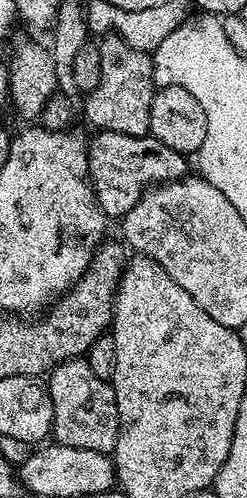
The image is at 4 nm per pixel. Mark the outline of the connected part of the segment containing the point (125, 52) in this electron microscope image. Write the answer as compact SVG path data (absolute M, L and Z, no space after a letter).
M106 34L98 44L100 52L100 82L86 97L86 120L91 129L99 132L144 136L150 131L149 114L152 111L154 61L147 53L134 48L119 36Z

